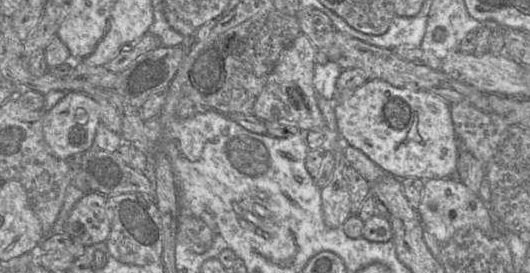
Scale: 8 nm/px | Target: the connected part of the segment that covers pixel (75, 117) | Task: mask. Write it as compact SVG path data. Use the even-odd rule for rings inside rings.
M69 91L52 109L43 114L45 146L53 156L67 161L94 147L99 125L100 114L95 100L84 93Z

